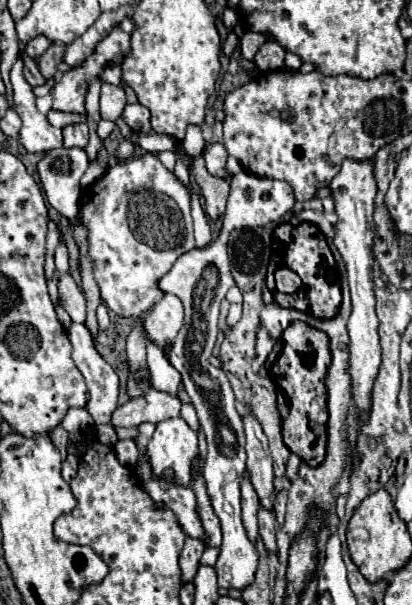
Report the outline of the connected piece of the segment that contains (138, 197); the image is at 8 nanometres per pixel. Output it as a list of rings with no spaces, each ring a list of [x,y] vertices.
[[[150,152],[110,166],[102,178],[84,188],[80,198],[78,222],[88,232],[88,256],[94,266],[94,280],[100,286],[102,302],[120,318],[136,320],[142,314],[150,312],[150,308],[162,300],[164,292],[160,290],[158,280],[170,272],[170,268],[182,254],[190,252],[196,246],[190,212],[190,188],[182,184],[172,170],[164,168],[158,156]]]

